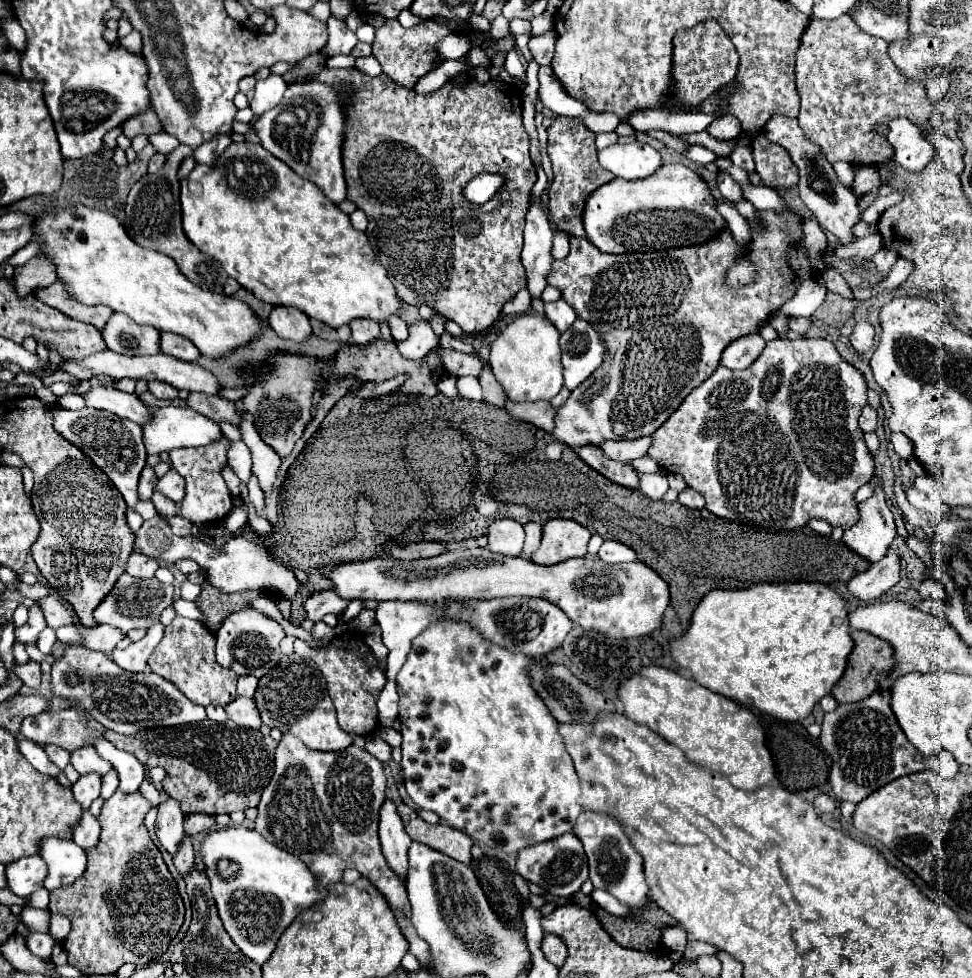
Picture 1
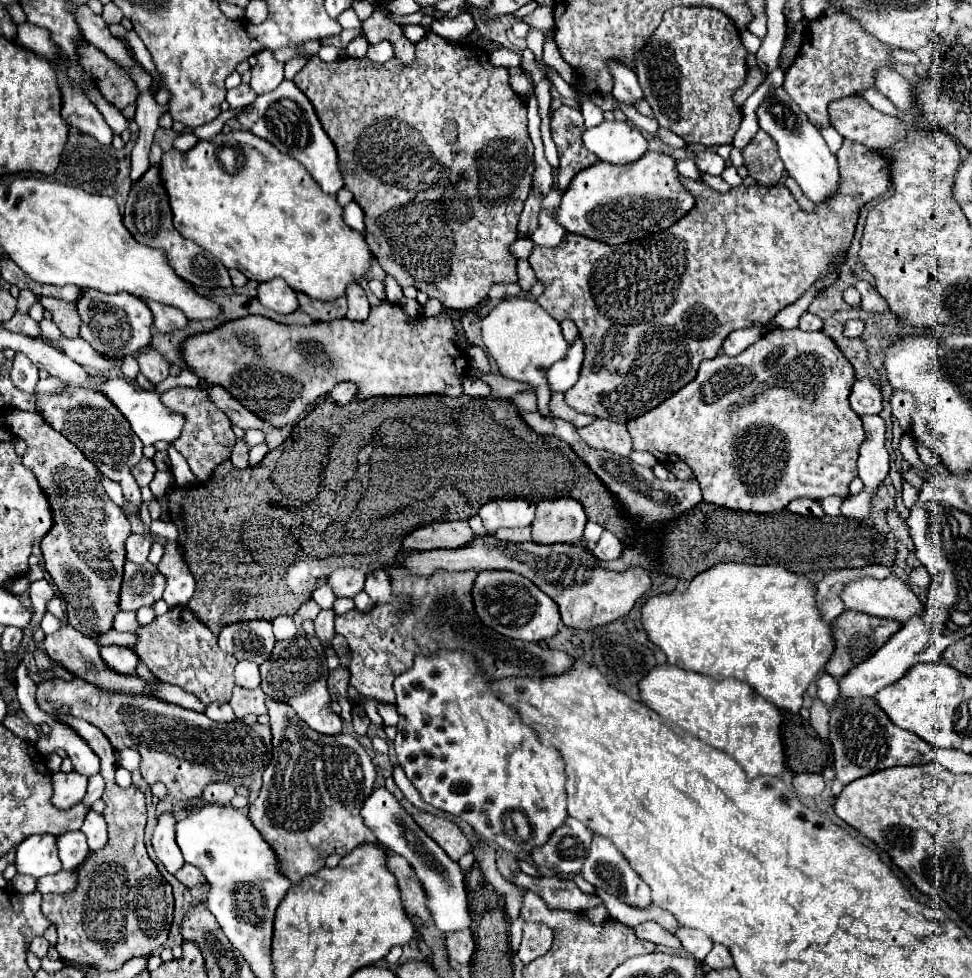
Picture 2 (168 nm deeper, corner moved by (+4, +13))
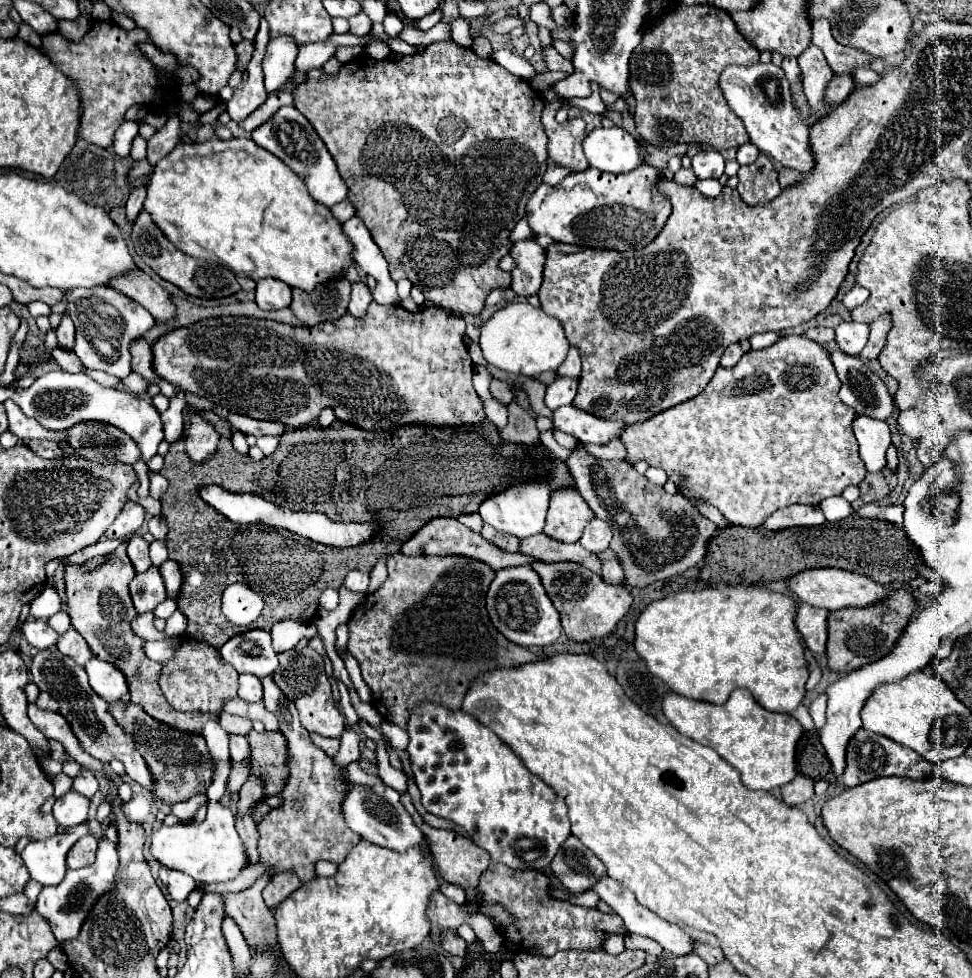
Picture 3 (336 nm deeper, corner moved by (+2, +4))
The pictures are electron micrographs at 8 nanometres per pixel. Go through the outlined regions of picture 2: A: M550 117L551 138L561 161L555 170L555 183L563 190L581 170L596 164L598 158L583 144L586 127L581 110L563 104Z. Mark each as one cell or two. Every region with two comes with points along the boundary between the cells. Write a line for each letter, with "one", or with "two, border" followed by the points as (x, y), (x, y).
A: one

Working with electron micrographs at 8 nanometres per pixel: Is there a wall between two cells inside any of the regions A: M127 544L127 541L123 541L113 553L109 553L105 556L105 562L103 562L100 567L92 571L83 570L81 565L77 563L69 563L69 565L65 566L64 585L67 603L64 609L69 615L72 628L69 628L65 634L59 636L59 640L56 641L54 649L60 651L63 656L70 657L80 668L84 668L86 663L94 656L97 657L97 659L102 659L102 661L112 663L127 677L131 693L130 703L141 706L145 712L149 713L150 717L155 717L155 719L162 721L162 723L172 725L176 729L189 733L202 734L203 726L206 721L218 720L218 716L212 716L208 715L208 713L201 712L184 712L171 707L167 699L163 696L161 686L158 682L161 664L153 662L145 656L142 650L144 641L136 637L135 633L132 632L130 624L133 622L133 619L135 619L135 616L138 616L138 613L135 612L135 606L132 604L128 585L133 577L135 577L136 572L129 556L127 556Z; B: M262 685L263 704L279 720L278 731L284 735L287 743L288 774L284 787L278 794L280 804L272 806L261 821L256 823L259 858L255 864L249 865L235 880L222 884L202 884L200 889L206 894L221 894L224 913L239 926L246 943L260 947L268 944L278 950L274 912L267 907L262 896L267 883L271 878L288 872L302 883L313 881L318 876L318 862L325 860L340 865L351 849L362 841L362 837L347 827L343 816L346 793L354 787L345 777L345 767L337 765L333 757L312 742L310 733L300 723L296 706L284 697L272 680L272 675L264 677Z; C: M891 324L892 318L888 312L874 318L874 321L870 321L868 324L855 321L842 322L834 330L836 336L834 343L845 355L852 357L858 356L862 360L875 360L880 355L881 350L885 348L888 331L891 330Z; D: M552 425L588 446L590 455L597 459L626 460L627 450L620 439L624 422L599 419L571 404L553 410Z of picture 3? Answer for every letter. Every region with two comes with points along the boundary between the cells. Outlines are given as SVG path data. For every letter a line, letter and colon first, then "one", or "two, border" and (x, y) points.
A: two, border (71, 628), (85, 641), (93, 656)
B: two, border (270, 878), (266, 871), (250, 887), (242, 891), (224, 891), (221, 894)
C: two, border (868, 324), (869, 336), (860, 350), (859, 356)
D: two, border (619, 438), (611, 438), (605, 443), (592, 442), (588, 446)

